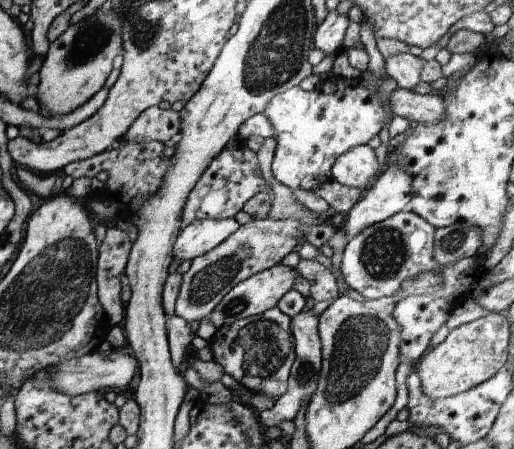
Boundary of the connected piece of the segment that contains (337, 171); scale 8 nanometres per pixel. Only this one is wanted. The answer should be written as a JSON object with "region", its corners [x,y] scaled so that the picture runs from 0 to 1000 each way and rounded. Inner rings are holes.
{"region":[[[716,321],[698,323],[658,352],[648,372],[648,399],[675,416],[714,416],[737,385],[730,334]]]}

